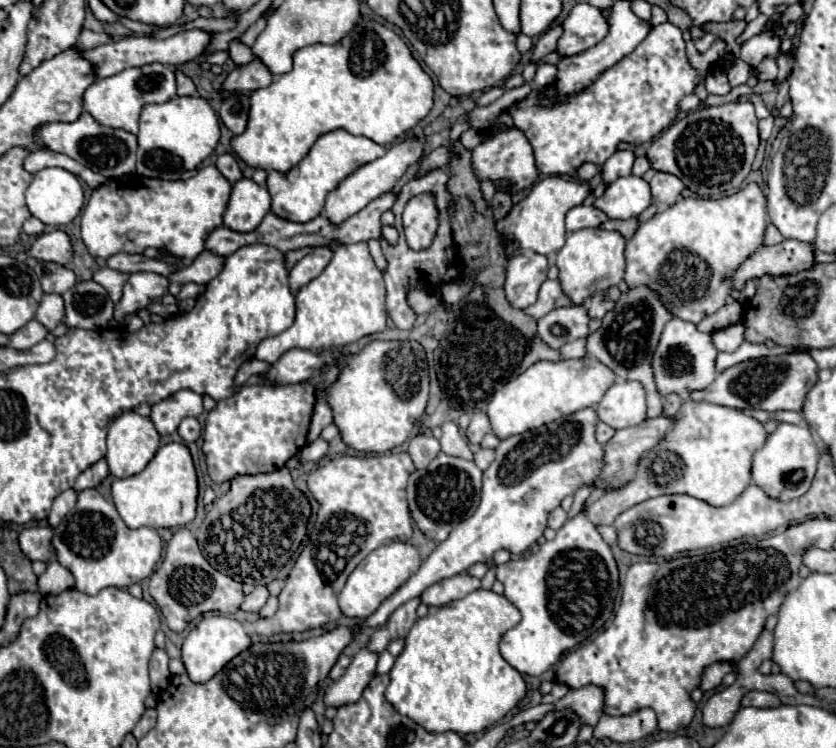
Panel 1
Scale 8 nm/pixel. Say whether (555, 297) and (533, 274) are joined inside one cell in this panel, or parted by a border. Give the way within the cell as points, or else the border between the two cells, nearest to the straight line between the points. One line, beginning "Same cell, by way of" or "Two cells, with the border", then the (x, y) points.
Two cells, with the border (525, 311), (529, 306), (532, 306), (537, 301), (541, 286), (543, 285), (543, 282), (545, 282), (545, 280), (548, 279)

